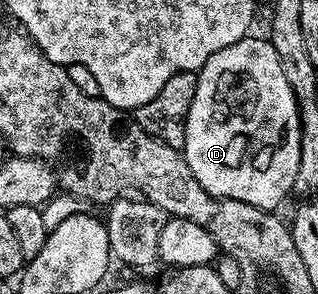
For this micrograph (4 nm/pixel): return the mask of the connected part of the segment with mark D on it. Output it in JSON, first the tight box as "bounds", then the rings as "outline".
{"bounds":[182,37,301,211],"outline":[[[248,37],[213,53],[205,61],[205,65],[197,72],[197,93],[193,93],[193,105],[189,105],[189,117],[185,129],[185,141],[182,145],[182,153],[187,159],[189,169],[193,169],[193,177],[201,181],[201,189],[205,189],[213,197],[218,199],[232,199],[233,201],[245,201],[249,205],[257,205],[266,211],[275,211],[278,203],[295,190],[295,178],[297,169],[301,165],[301,121],[299,120],[299,106],[293,97],[293,89],[289,81],[285,81],[285,73],[281,73],[281,61],[277,61],[277,49],[266,38],[254,39]]]}

